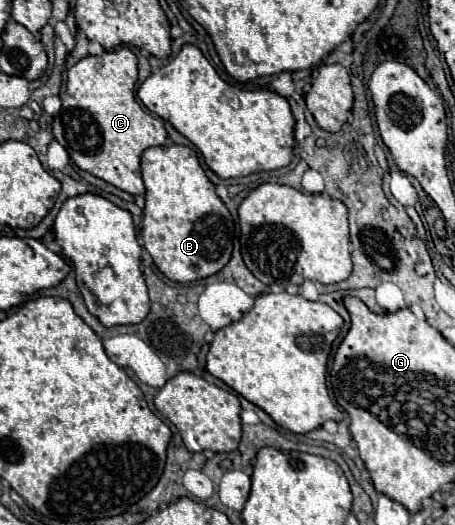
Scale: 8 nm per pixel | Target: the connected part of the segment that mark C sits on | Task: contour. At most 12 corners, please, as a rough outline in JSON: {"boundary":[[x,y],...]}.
{"boundary":[[127,47],[67,75],[53,135],[75,165],[145,195],[163,121],[135,99]]}

